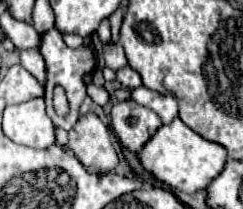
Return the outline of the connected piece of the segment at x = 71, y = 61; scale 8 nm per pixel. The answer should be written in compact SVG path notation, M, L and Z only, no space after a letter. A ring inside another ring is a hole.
M53 28L49 30L47 34L41 36L41 44L39 44L39 50L45 58L45 64L47 64L47 86L45 86L45 104L47 104L47 116L53 120L55 126L61 126L65 130L69 130L77 118L79 118L79 106L83 104L83 98L87 96L85 94L85 78L93 72L95 68L95 52L91 46L81 46L77 50L71 50L65 46L61 34ZM55 86L63 86L65 88L65 94L67 94L67 100L69 100L69 114L65 118L57 116L55 108L53 108L53 90Z

